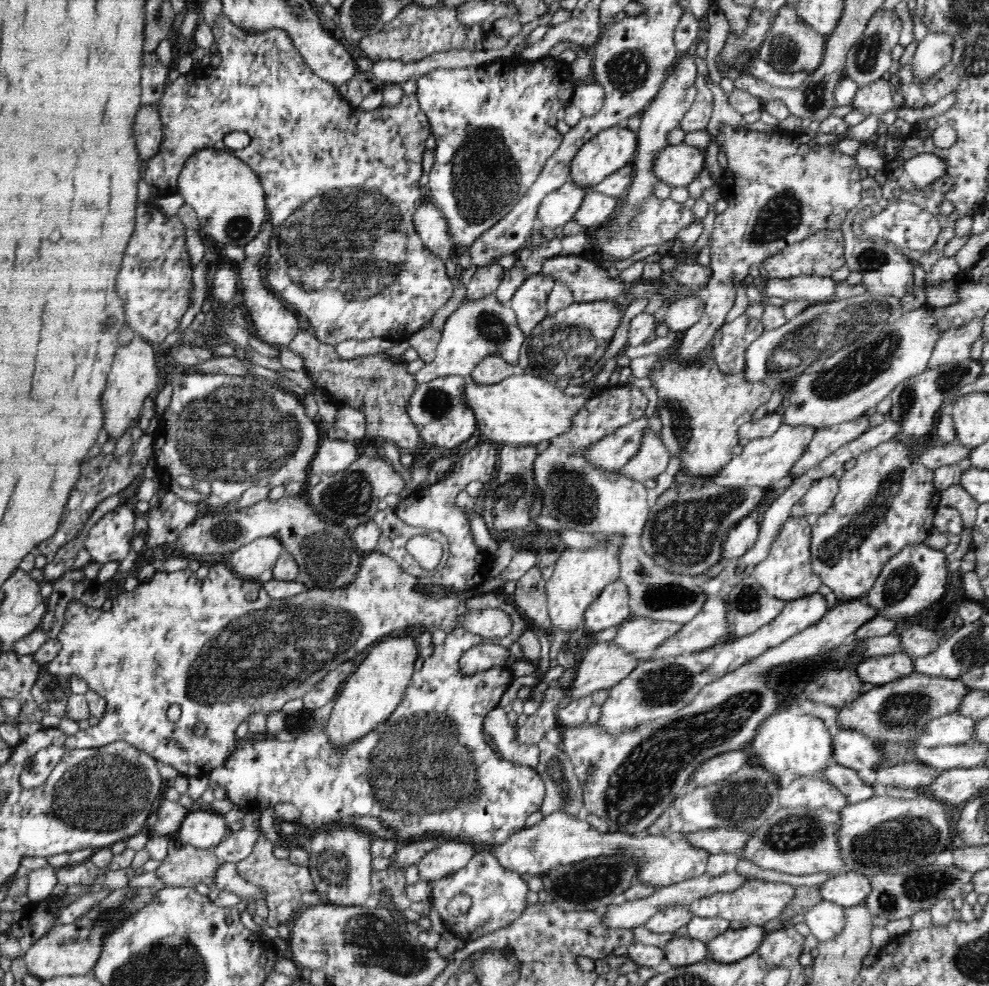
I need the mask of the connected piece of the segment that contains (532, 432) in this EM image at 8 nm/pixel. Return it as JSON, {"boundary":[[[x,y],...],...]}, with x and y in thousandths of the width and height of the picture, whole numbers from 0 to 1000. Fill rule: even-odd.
{"boundary":[[[525,376],[510,383],[504,389],[481,389],[473,379],[469,382],[469,400],[472,411],[479,417],[486,445],[494,446],[503,452],[544,453],[552,451],[556,444],[574,438],[574,434],[578,432],[578,422],[593,410],[593,406],[597,403],[596,398],[590,398],[585,402],[576,402],[565,396],[560,388]]]}

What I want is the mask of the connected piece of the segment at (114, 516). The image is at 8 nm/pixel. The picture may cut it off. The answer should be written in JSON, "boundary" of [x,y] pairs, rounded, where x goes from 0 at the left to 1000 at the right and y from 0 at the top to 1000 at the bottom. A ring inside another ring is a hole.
{"boundary":[[[124,511],[95,531],[86,549],[93,570],[121,572],[129,564],[137,545],[138,523],[134,513]]]}

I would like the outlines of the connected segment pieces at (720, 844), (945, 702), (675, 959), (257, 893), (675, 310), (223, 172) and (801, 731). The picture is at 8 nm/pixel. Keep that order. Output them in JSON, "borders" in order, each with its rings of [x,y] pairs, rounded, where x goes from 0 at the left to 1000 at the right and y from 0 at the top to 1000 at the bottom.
{"borders":[[[[723,840],[713,843],[694,845],[694,852],[703,859],[710,860],[716,866],[723,867],[728,865],[740,866],[751,862],[758,850],[757,841],[735,841]]],[[[924,681],[904,692],[885,695],[882,700],[871,704],[857,716],[847,717],[846,732],[849,732],[851,737],[870,741],[885,752],[917,751],[918,754],[924,754],[938,732],[957,724],[967,723],[973,706],[981,701],[971,689],[948,688]]],[[[696,949],[680,951],[669,965],[679,982],[698,980],[717,973],[714,956]]],[[[234,874],[223,875],[218,880],[216,896],[219,899],[218,901],[236,905],[247,915],[252,910],[258,910],[258,913],[263,913],[269,909],[269,906],[265,906],[265,902],[261,898],[247,892],[240,883],[240,878]]],[[[695,301],[677,307],[671,320],[673,331],[679,337],[690,338],[702,331],[712,318],[712,301]]],[[[207,151],[198,154],[186,164],[186,170],[179,183],[179,196],[197,214],[202,232],[217,243],[220,249],[246,249],[259,241],[261,234],[271,223],[268,206],[268,195],[259,175],[241,159],[220,151]]],[[[788,719],[765,738],[758,753],[758,761],[762,763],[759,773],[779,783],[785,790],[794,785],[822,789],[829,787],[830,782],[842,775],[841,757],[841,745],[829,728],[813,722]]]]}

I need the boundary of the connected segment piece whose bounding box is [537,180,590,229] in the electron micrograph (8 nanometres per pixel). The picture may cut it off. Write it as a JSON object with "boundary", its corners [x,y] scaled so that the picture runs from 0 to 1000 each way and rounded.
{"boundary":[[[576,183],[572,184],[564,193],[556,195],[548,202],[544,209],[543,227],[556,232],[570,229],[586,211],[594,194],[597,193]]]}

